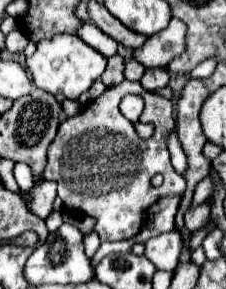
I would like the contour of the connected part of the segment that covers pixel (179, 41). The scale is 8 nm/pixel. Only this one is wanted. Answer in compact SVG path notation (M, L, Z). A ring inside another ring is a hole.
M172 18L170 26L150 38L146 38L144 46L134 50L134 60L138 60L146 68L156 68L156 66L168 66L170 60L180 56L184 52L184 36L186 36L186 26L182 20Z

